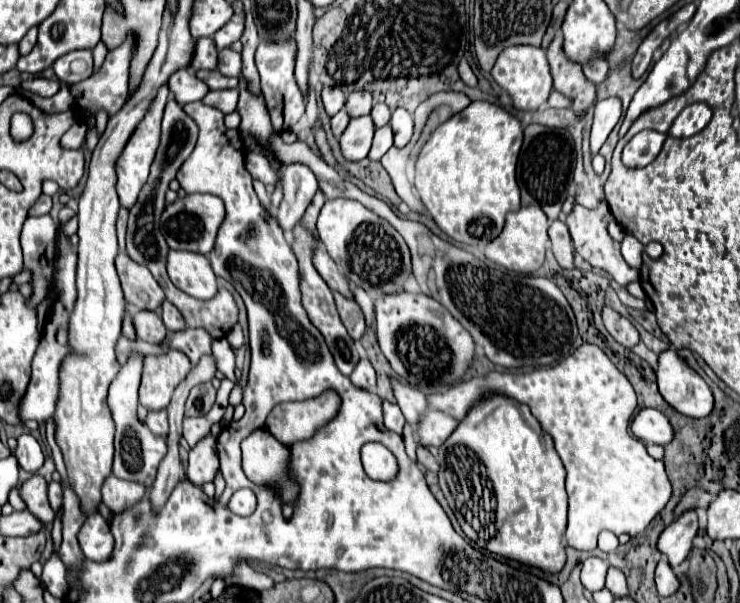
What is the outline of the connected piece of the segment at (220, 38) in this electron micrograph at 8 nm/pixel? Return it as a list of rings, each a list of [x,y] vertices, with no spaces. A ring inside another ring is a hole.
[[[233,20],[227,22],[227,26],[219,28],[215,34],[213,34],[213,42],[217,46],[217,50],[223,50],[223,48],[229,48],[235,40],[239,40],[243,34],[243,24],[235,24]]]

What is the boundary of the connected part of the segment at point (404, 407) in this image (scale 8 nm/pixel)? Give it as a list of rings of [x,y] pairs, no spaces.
[[[393,380],[393,390],[395,390],[395,398],[397,398],[397,404],[399,404],[405,420],[411,426],[417,426],[419,418],[423,418],[423,414],[429,410],[427,396],[421,390],[411,388],[409,384],[397,382],[397,380]]]

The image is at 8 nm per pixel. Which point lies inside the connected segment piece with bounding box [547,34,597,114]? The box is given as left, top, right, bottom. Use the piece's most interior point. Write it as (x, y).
(568, 79)

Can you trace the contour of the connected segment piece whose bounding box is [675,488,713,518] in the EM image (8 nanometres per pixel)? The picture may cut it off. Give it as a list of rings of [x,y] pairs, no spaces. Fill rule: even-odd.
[[[691,488],[683,498],[681,502],[677,504],[675,508],[675,518],[679,518],[683,512],[687,510],[697,510],[697,508],[707,508],[711,504],[713,496],[701,488]]]

